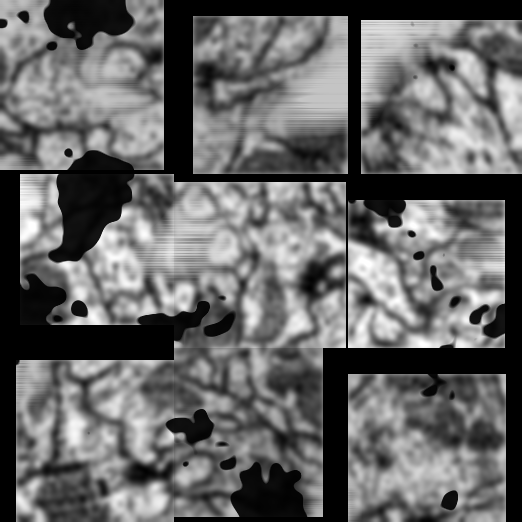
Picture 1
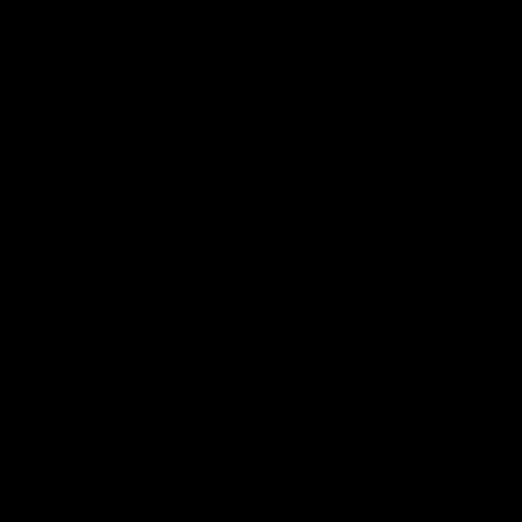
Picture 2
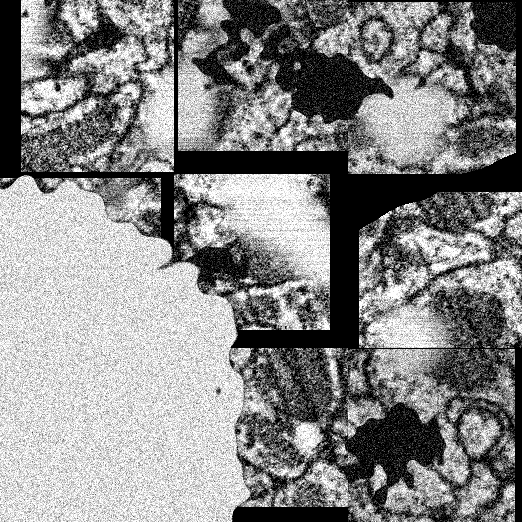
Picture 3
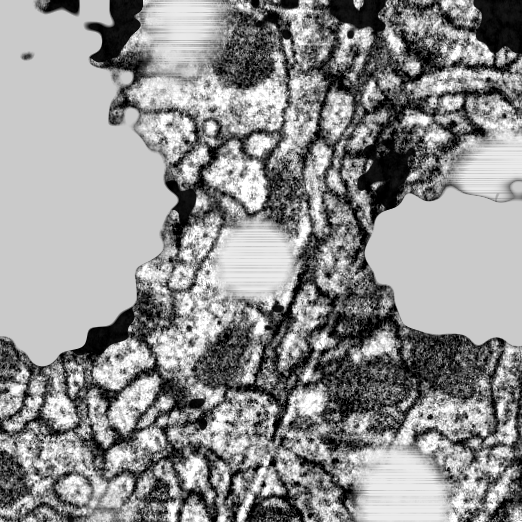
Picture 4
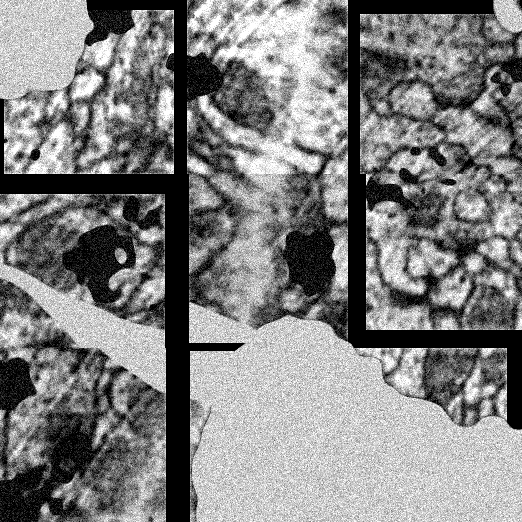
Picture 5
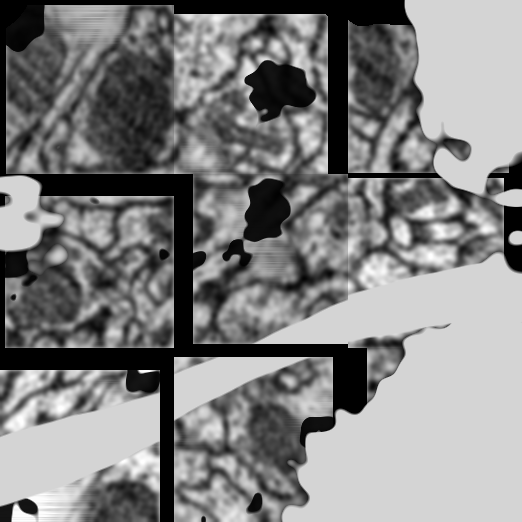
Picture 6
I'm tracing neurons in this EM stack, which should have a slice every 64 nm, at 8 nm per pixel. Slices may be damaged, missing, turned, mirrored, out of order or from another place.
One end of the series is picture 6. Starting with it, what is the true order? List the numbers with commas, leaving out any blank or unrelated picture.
6, 4, 3, 5, 1

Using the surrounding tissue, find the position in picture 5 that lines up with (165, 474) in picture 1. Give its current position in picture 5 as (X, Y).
(425, 306)

